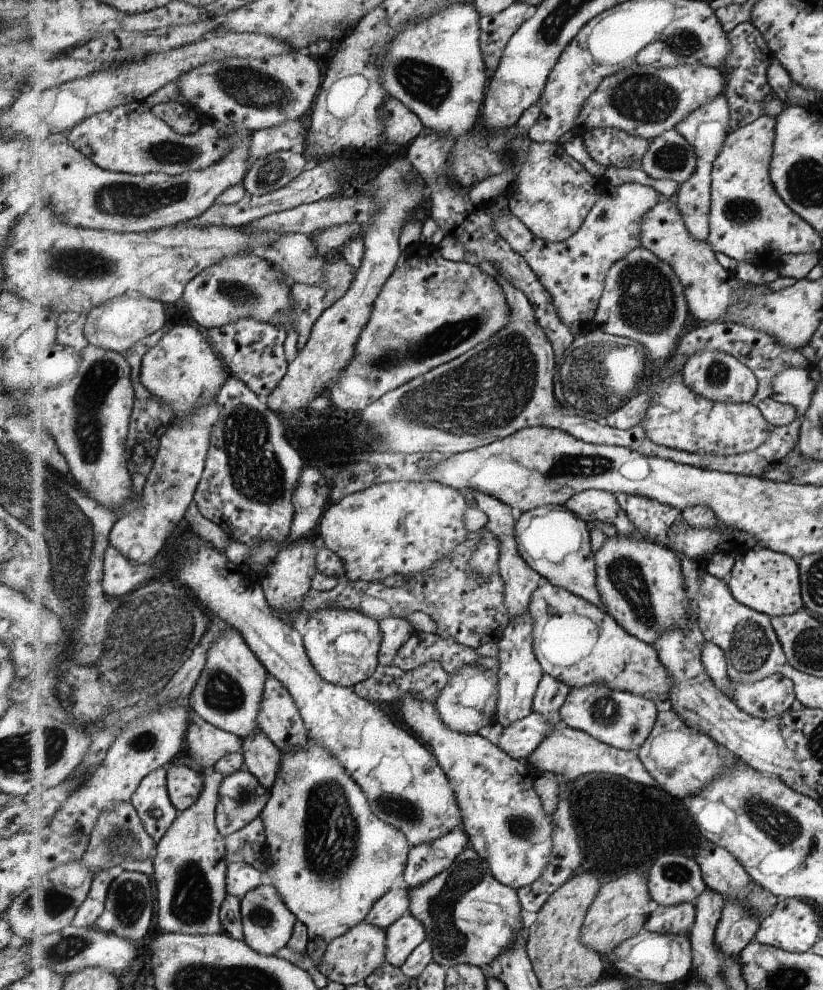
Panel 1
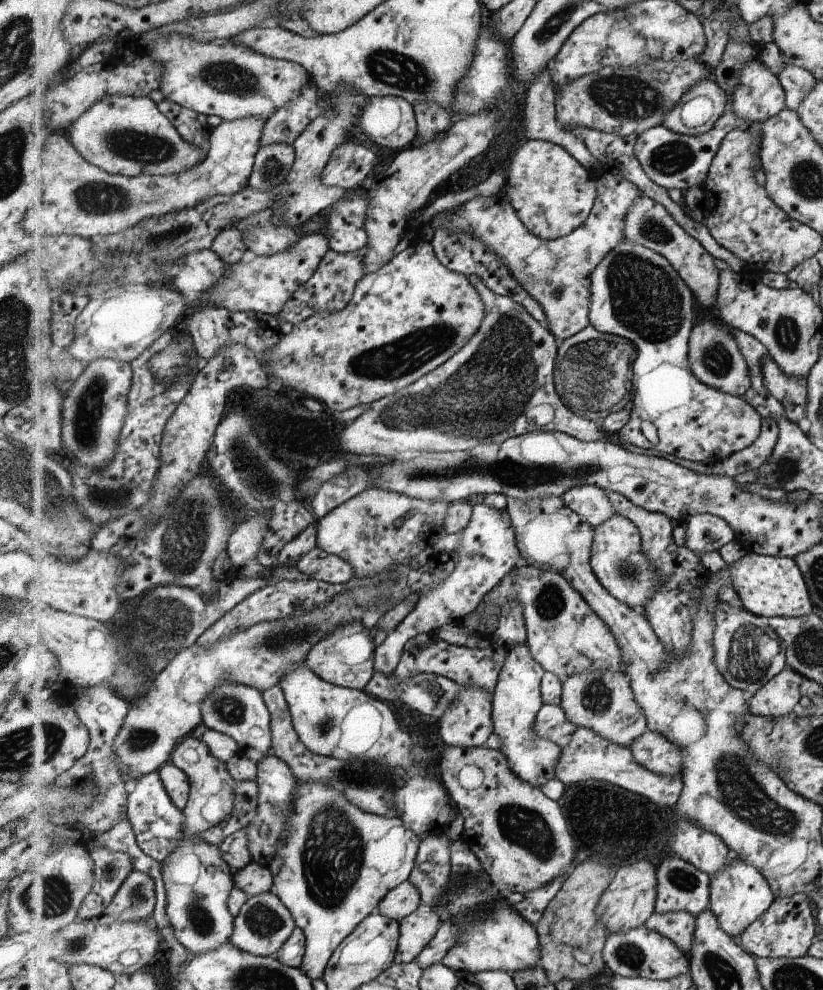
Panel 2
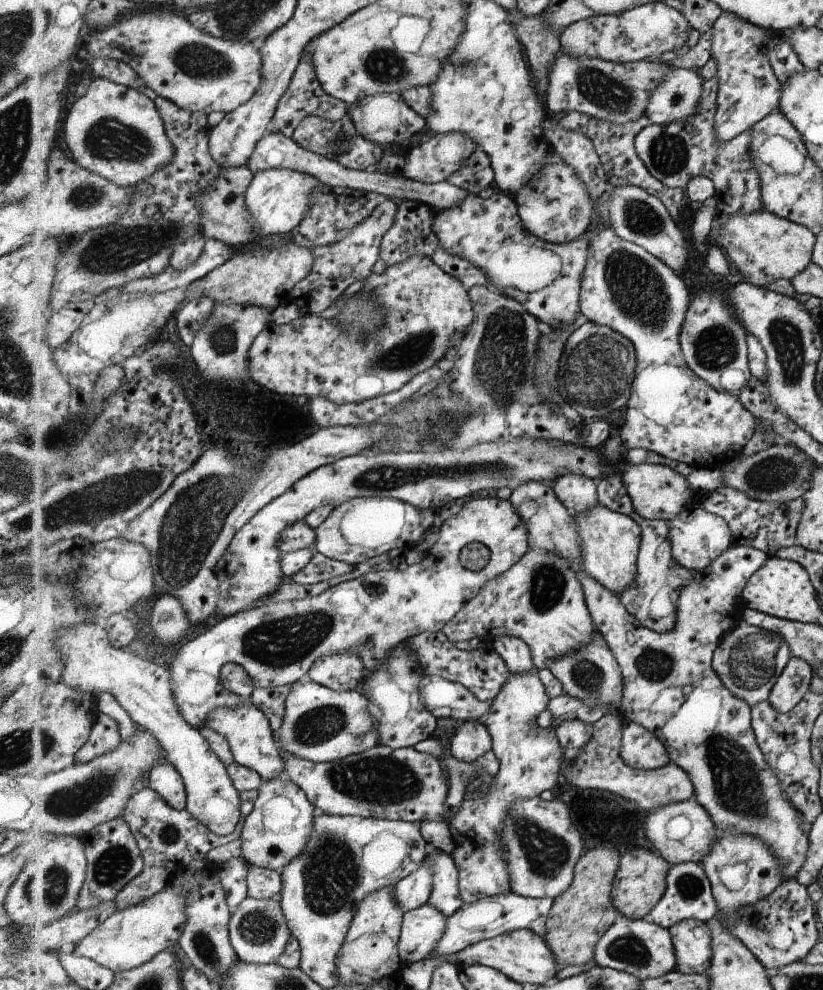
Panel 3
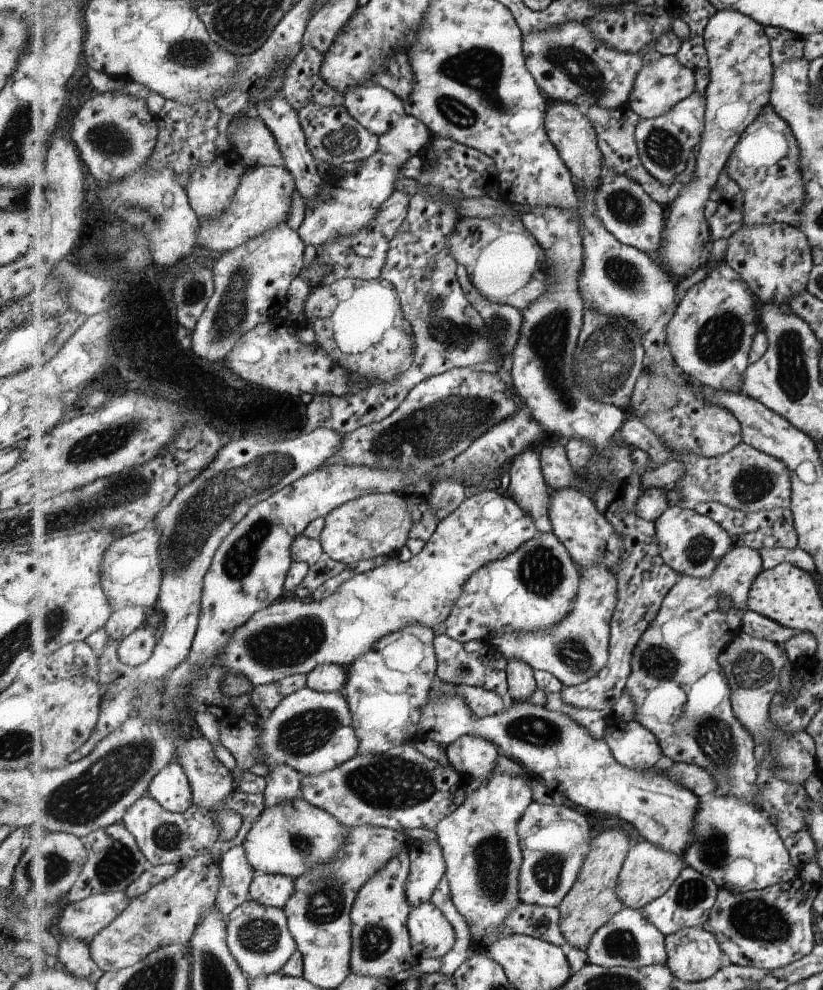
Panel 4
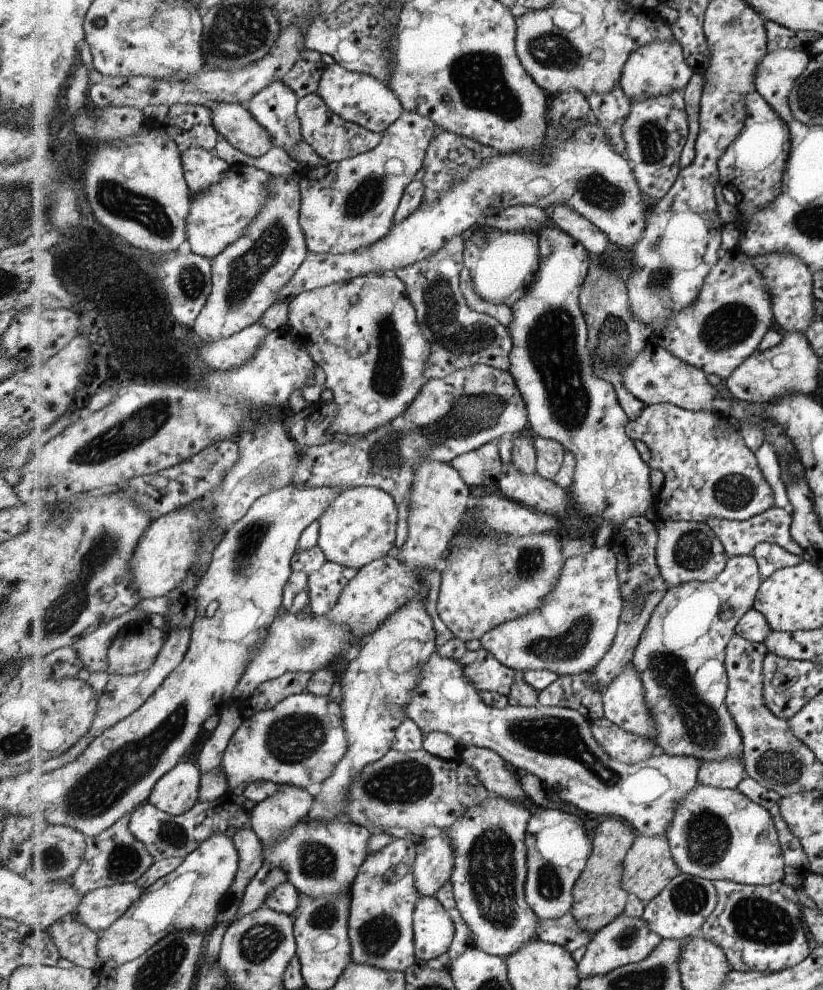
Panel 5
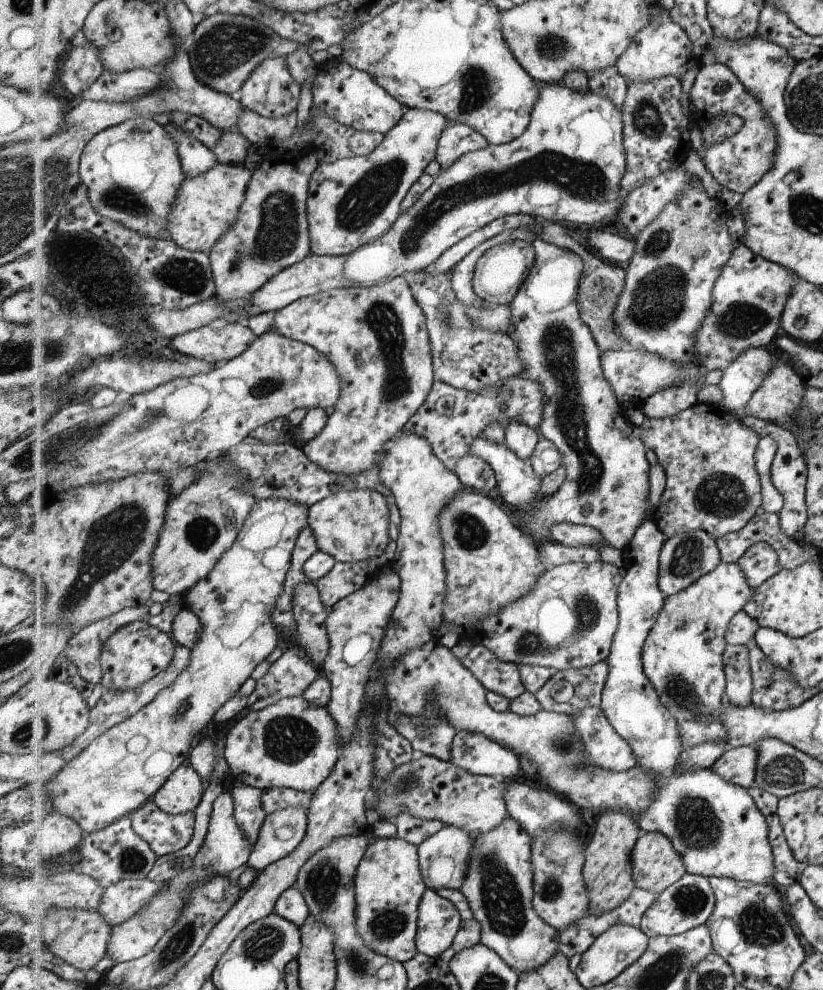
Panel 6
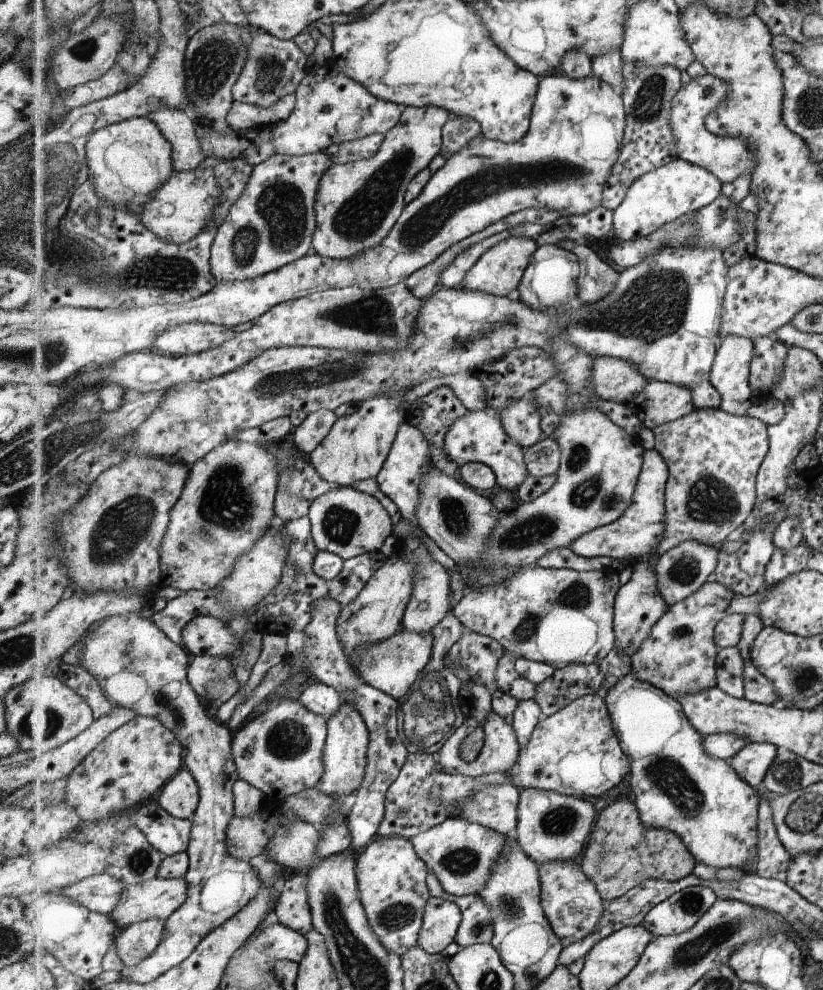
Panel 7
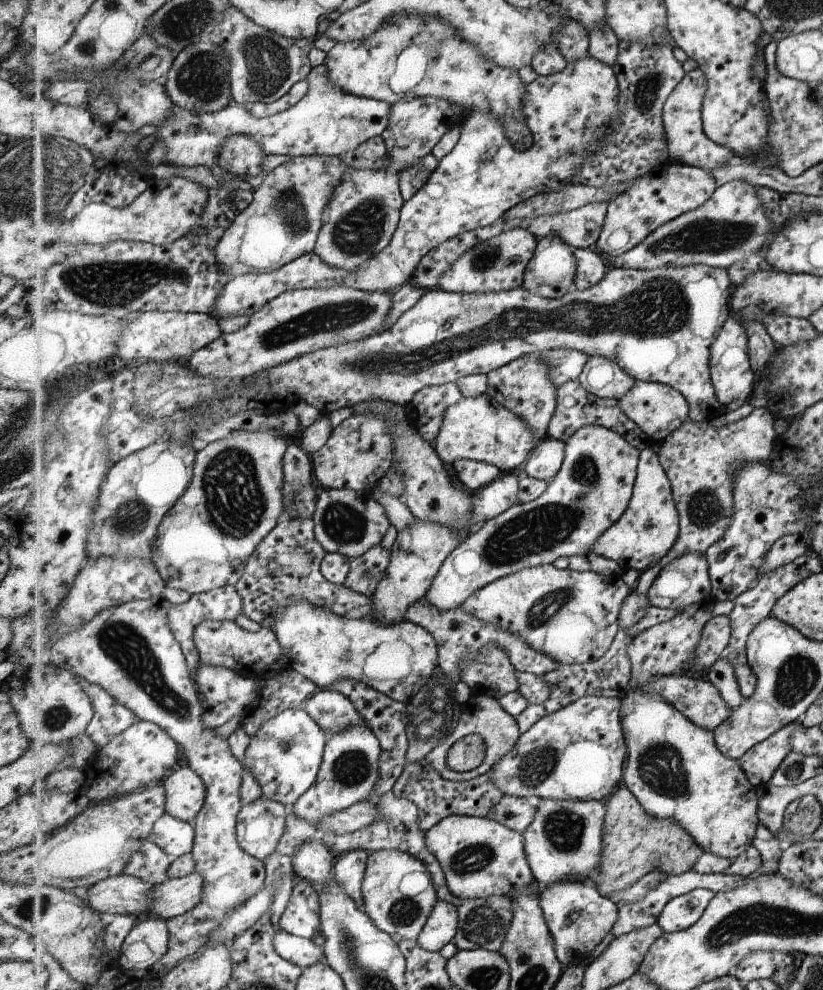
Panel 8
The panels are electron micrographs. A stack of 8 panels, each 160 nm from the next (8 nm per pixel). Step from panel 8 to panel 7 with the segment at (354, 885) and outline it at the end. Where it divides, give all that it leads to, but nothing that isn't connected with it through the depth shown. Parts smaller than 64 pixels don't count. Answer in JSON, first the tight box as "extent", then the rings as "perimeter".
{"extent":[304,597,408,856],"perimeter":[[[325,597],[312,604],[312,619],[304,628],[307,635],[308,666],[310,674],[315,680],[327,683],[340,692],[344,700],[351,702],[360,711],[368,724],[371,742],[368,750],[368,766],[365,771],[364,782],[354,795],[348,812],[350,829],[353,832],[353,850],[359,856],[361,851],[378,837],[378,828],[386,813],[386,796],[389,787],[398,779],[403,765],[408,759],[408,748],[399,738],[397,726],[397,712],[399,702],[385,691],[371,685],[363,676],[359,676],[359,669],[347,660],[342,642],[336,631],[337,621],[343,604],[332,597]]]}

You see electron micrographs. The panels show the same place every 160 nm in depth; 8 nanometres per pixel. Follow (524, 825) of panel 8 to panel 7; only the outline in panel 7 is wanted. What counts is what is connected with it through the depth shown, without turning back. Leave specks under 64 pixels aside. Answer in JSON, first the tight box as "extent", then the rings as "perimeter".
{"extent":[451,783,521,836],"perimeter":[[[513,783],[498,785],[487,785],[479,789],[470,799],[465,799],[458,807],[451,811],[451,818],[468,820],[470,823],[479,823],[480,825],[492,828],[504,835],[515,836],[520,820],[518,810],[520,806],[521,790]]]}

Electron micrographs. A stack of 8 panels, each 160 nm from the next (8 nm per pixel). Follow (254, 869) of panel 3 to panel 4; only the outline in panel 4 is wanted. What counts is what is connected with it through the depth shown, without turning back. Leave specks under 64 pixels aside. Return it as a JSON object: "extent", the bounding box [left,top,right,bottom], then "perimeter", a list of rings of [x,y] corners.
{"extent":[250,872,296,909],"perimeter":[[[257,872],[250,887],[250,900],[284,909],[295,890],[296,882],[289,876]]]}

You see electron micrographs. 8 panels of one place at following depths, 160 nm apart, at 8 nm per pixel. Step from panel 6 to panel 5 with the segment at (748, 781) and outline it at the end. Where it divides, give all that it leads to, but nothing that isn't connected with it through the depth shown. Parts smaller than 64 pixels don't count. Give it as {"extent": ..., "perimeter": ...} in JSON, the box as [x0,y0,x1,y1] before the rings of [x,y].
{"extent":[698,758,746,790],"perimeter":[[[742,758],[703,761],[698,779],[701,785],[733,790],[746,778],[745,772]]]}

